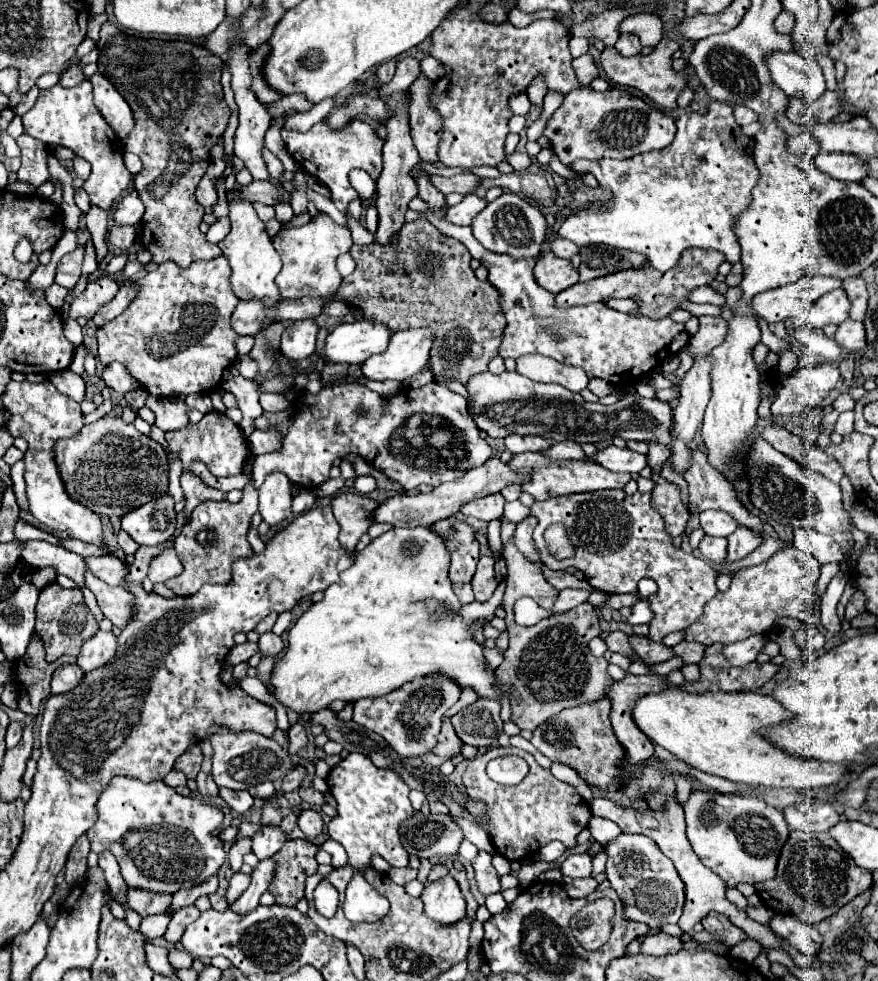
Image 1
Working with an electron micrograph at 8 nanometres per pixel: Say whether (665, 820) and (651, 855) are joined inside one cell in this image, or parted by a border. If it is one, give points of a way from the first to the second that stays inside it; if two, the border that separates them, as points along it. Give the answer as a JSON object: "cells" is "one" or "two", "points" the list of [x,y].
{"cells":"two","points":[[623,833],[644,834],[657,843],[663,854],[675,865],[681,880],[683,880],[686,898]]}

